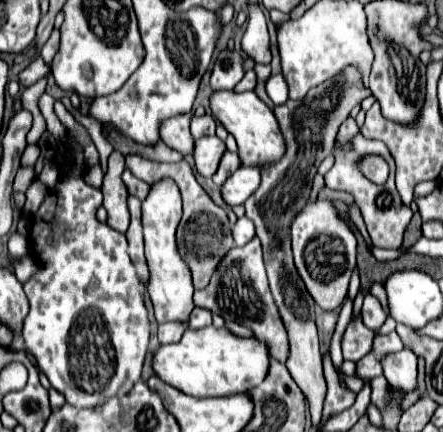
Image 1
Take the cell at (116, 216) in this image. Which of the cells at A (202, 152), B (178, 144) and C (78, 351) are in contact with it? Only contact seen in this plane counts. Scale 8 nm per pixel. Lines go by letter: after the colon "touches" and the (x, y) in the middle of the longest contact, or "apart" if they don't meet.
A: apart
B: apart
C: touches (114, 228)

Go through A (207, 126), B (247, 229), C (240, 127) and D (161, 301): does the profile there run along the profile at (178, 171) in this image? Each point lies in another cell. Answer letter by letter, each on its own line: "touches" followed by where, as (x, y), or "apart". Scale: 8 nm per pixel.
A: apart
B: touches (232, 236)
C: apart
D: touches (177, 227)

